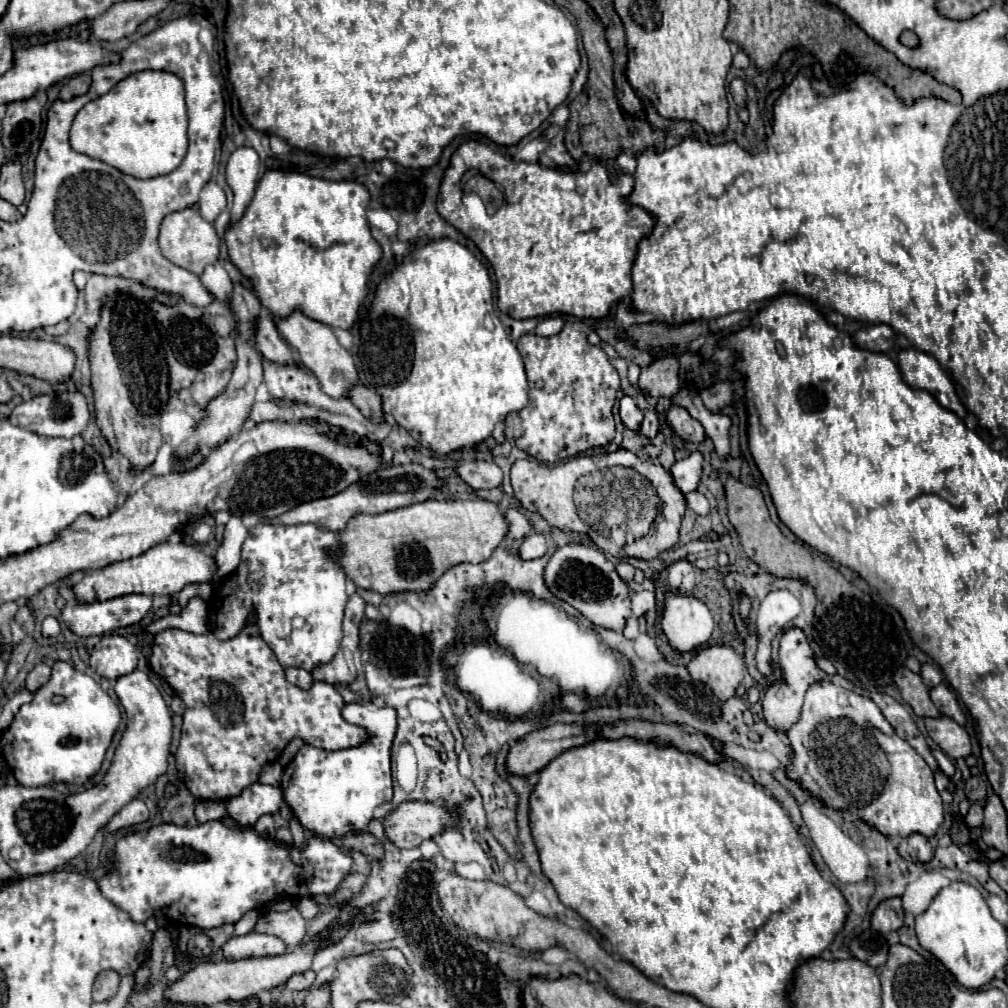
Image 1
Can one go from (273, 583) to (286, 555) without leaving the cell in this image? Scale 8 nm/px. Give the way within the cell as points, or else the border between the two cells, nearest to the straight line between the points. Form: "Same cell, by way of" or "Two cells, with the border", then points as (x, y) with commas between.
Same cell, by way of (269, 580), (269, 554), (279, 545)

